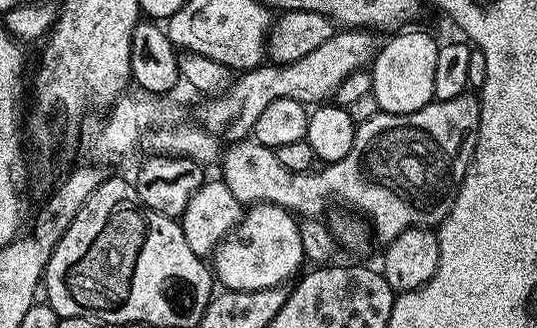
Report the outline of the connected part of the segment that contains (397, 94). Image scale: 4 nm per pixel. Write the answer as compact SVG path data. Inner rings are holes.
M402 29L391 34L391 39L379 51L377 48L372 59L374 69L369 72L370 90L374 94L377 110L388 115L416 113L416 109L428 105L434 99L432 73L436 70L439 40L434 40L426 31L410 30L414 29Z

